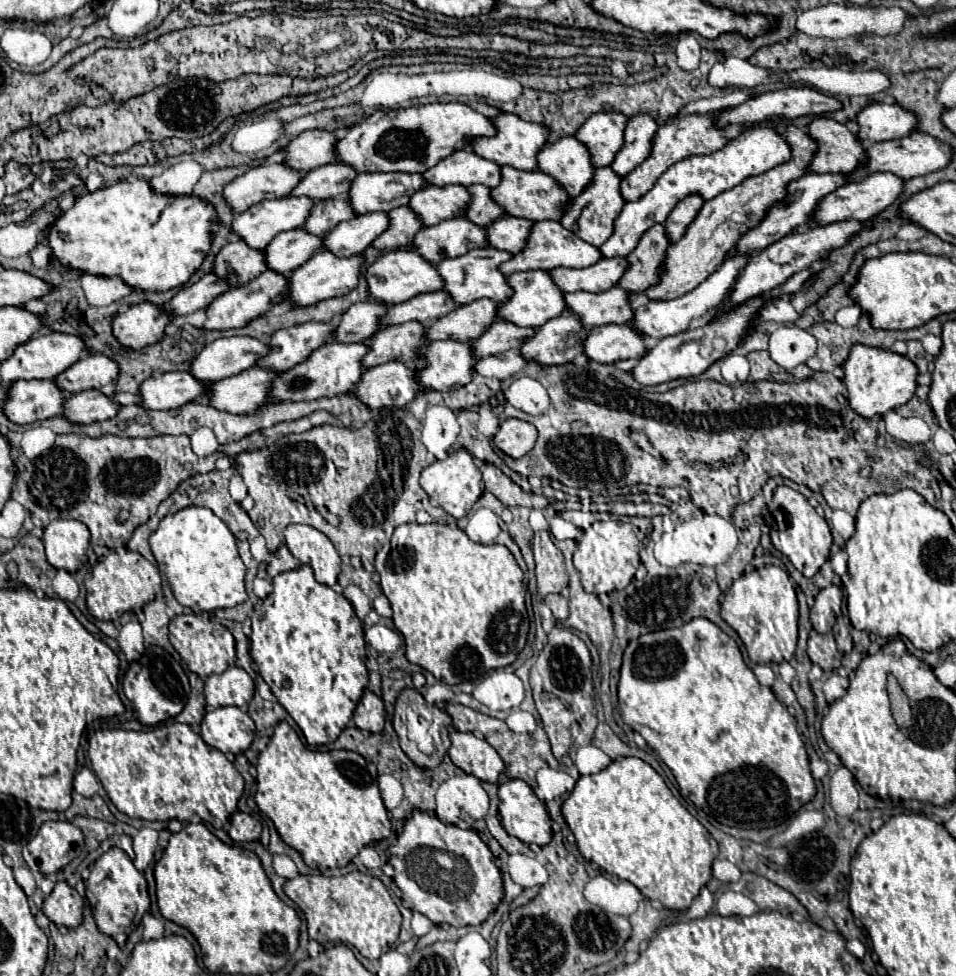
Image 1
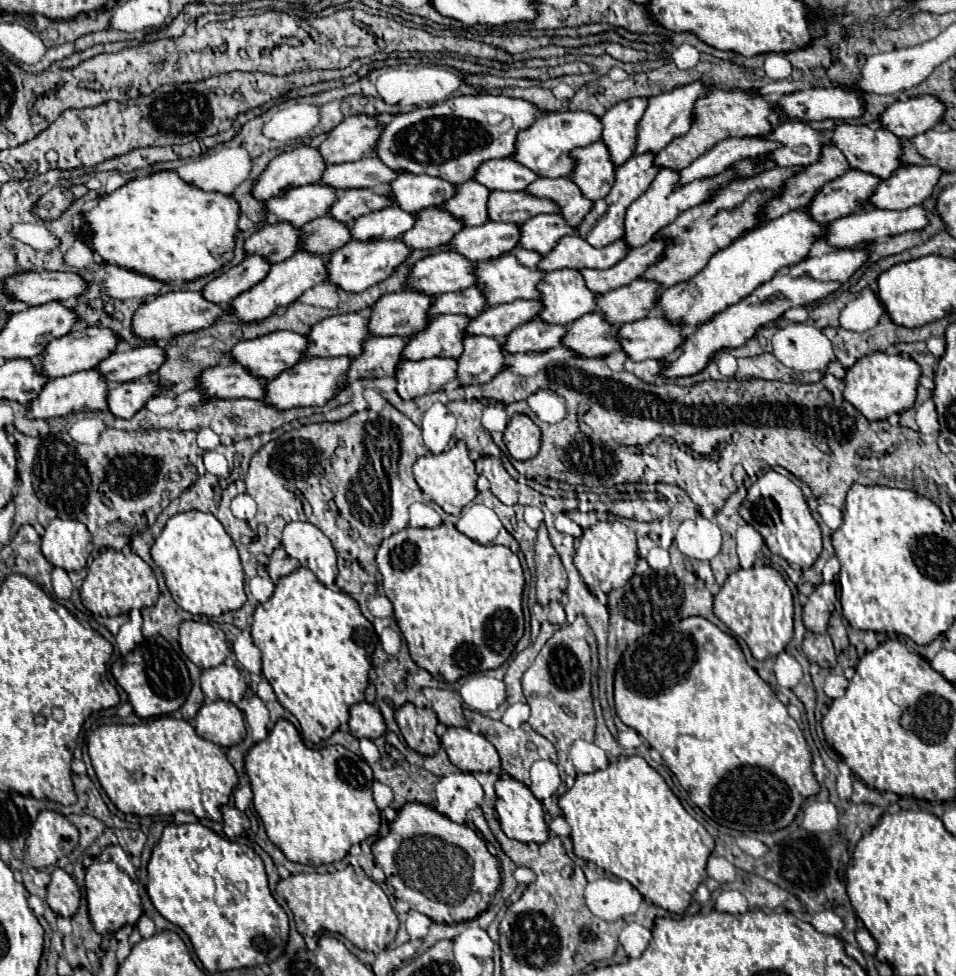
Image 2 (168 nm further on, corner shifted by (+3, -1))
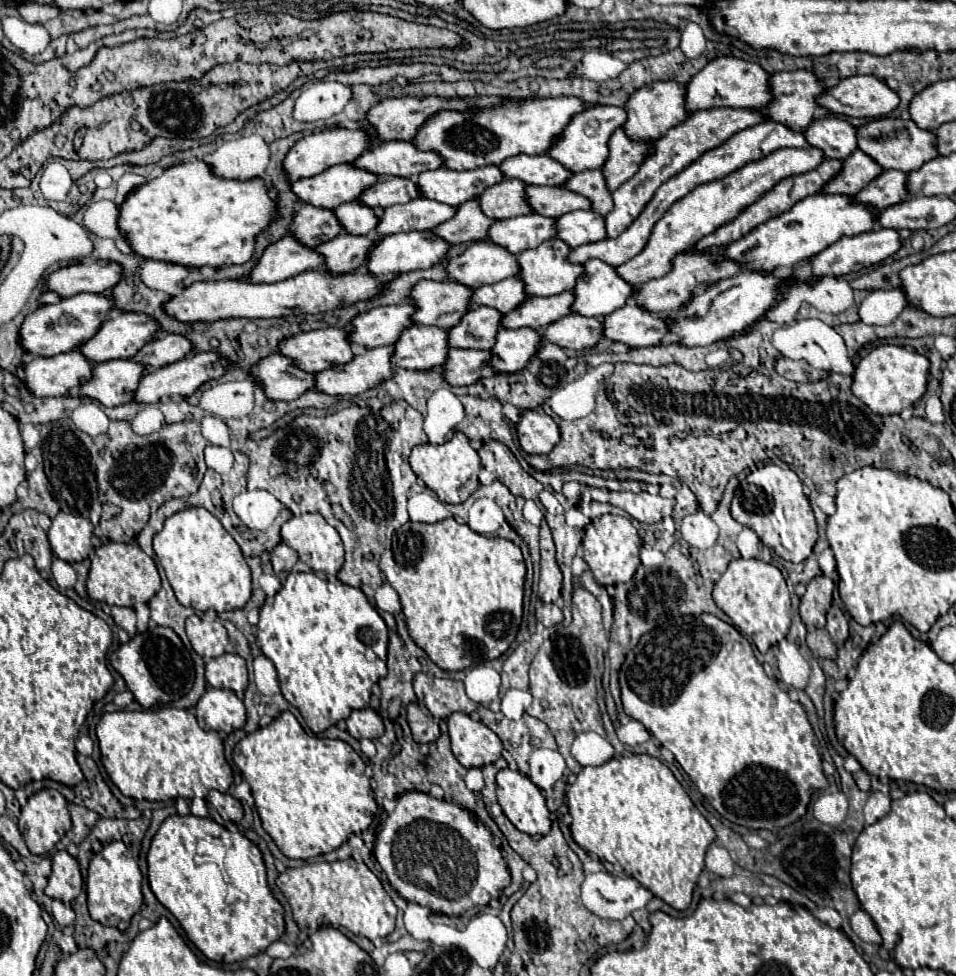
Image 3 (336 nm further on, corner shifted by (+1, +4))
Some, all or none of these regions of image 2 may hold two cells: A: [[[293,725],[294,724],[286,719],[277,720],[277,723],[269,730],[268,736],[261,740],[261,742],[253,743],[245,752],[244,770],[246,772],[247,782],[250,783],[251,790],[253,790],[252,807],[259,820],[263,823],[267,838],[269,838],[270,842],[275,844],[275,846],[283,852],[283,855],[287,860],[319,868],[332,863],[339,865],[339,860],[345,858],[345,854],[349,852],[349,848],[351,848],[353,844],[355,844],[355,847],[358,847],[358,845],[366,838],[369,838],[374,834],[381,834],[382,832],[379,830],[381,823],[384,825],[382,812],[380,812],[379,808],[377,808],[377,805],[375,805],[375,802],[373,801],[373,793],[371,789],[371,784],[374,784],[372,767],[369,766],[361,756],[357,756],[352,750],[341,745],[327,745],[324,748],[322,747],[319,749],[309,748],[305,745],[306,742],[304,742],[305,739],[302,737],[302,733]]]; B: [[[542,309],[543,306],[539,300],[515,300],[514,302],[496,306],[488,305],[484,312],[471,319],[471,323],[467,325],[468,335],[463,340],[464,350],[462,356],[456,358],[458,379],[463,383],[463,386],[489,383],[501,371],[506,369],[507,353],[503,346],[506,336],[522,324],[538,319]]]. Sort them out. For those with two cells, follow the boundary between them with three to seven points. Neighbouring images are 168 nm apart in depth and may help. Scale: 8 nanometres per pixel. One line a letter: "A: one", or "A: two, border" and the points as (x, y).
A: one
B: two, border (468, 335), (481, 334), (503, 340)

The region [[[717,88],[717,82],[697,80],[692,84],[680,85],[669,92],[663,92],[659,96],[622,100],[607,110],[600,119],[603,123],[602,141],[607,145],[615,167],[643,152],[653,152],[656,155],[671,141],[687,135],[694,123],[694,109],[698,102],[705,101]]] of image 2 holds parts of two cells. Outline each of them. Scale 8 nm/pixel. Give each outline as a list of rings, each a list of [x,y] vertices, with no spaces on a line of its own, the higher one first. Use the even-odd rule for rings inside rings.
[[[697,80],[692,84],[680,85],[669,92],[663,92],[659,96],[650,97],[646,112],[639,122],[635,155],[643,154],[643,152],[653,152],[656,155],[671,141],[678,139],[679,136],[687,135],[694,123],[694,109],[698,102],[705,101],[717,88],[717,82]]]
[[[632,97],[615,104],[601,117],[602,141],[609,149],[615,167],[619,167],[633,155],[638,144],[639,122],[646,112],[650,98]]]

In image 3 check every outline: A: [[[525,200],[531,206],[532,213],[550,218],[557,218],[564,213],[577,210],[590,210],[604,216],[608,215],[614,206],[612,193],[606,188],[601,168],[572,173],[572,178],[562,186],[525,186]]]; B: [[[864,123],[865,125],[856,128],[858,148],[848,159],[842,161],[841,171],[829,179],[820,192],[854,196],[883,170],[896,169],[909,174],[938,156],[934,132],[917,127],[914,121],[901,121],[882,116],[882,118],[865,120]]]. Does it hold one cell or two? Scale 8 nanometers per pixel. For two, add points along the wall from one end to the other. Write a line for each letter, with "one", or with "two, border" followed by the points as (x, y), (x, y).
A: two, border (561, 186), (582, 194), (590, 203), (590, 209)
B: two, border (857, 148), (868, 154), (883, 169)

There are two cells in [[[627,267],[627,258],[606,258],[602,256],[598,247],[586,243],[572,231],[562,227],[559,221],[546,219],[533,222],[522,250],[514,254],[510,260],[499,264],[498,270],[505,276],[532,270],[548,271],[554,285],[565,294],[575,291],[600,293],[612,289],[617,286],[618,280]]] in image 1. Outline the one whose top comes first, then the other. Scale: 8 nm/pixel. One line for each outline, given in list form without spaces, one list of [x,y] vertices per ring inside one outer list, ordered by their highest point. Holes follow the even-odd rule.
[[[546,219],[533,222],[522,250],[514,254],[510,260],[499,264],[498,270],[508,276],[512,273],[532,270],[550,271],[555,267],[584,268],[593,265],[601,257],[603,256],[598,247],[586,243],[572,231],[562,227],[559,221]]]
[[[601,257],[593,265],[584,268],[555,267],[548,271],[550,278],[560,291],[575,292],[588,291],[600,293],[617,286],[628,267],[628,260],[624,257]]]

